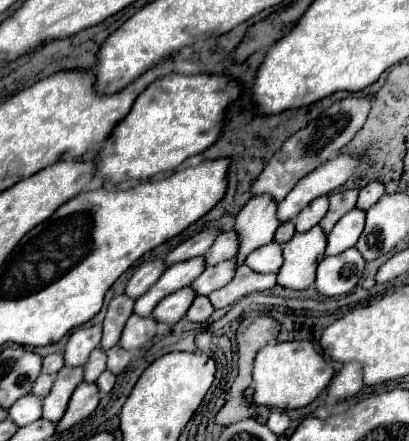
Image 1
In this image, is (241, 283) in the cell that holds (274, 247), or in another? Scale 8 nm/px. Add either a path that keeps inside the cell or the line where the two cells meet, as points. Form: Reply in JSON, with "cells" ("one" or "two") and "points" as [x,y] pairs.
{"cells":"two","points":[[245,263],[252,270],[254,270],[254,272],[277,275]]}

